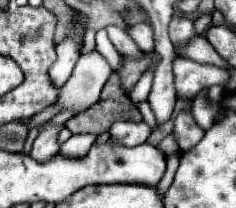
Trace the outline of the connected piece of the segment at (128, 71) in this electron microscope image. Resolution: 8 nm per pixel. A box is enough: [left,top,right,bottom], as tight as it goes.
[117,52,159,92]

